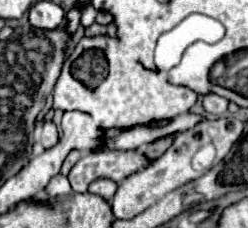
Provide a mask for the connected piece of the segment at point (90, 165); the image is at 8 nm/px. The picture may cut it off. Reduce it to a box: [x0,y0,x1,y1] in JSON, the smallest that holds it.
[68,149,150,193]

